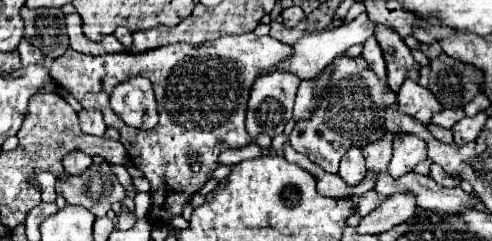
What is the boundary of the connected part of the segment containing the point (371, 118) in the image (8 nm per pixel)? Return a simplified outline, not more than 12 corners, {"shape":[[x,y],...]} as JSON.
{"shape":[[336,57],[290,145],[338,173],[396,101],[364,57]]}

